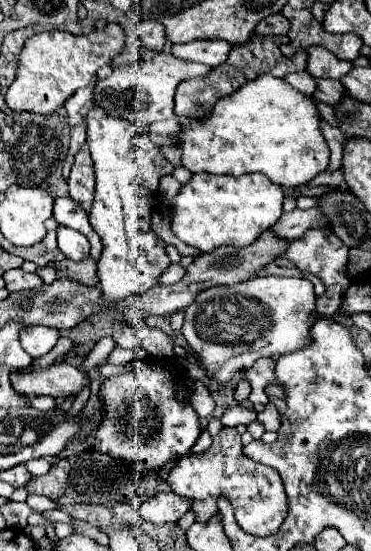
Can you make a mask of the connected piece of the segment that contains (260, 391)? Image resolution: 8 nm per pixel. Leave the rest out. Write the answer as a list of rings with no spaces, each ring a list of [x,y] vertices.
[[[262,358],[258,360],[246,374],[246,380],[250,380],[252,384],[252,394],[250,394],[250,402],[252,404],[268,404],[268,396],[264,392],[264,388],[268,384],[274,384],[274,360],[272,358]]]

